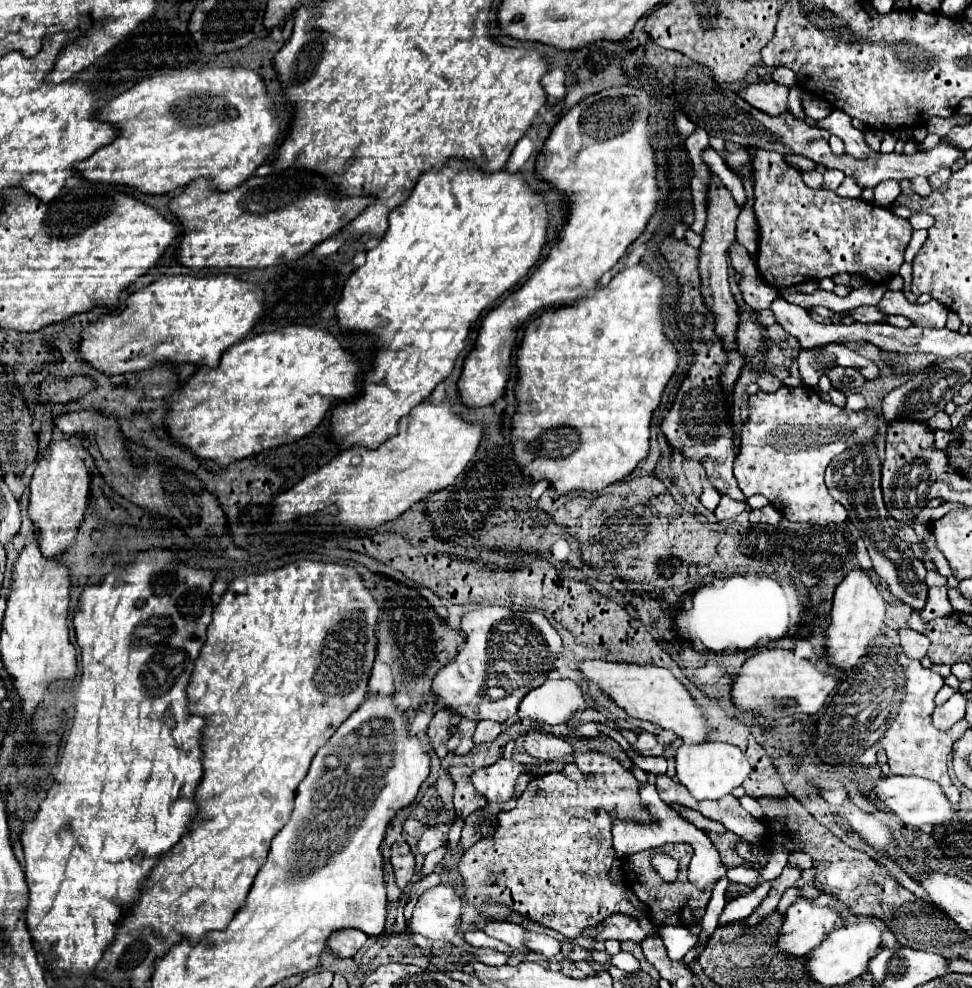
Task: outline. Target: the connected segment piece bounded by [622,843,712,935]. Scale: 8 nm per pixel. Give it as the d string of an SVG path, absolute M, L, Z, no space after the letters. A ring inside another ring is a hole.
M666 843L666 845L658 847L658 849L640 851L640 853L634 853L630 857L622 859L622 877L628 883L628 887L636 893L636 897L648 907L650 921L652 921L652 925L654 925L658 935L660 935L660 929L666 927L666 925L672 925L672 927L690 927L692 923L702 919L706 903L710 901L712 891L698 889L698 887L694 887L688 881L688 863L690 863L690 859L692 859L692 849L690 849L688 843ZM654 853L668 853L668 855L672 855L680 863L680 873L678 873L678 879L674 883L666 883L654 871L654 867L650 863Z

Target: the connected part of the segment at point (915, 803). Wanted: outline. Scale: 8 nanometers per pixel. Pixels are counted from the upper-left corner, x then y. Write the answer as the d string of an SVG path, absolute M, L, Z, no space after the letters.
M902 775L880 777L878 781L874 781L872 791L906 825L914 825L914 827L922 827L922 823L926 823L926 825L938 825L938 823L952 821L952 817L956 815L954 809L952 809L952 805L944 797L944 793L938 789L938 785L934 785L934 781L926 781L922 777L902 777Z

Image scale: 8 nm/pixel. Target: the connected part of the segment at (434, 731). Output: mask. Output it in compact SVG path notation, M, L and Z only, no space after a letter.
M438 709L436 715L430 721L428 727L428 739L430 739L430 747L436 751L436 755L440 759L444 759L448 755L446 751L446 741L450 739L450 731L448 731L448 721L452 719L452 715L446 709Z

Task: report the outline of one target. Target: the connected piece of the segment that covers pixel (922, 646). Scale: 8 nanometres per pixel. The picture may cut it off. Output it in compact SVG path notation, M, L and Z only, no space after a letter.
M898 629L898 635L900 635L900 643L902 643L902 649L904 653L910 657L910 659L922 659L926 653L928 653L928 647L930 647L930 641L926 635L922 633L916 633L912 629Z

